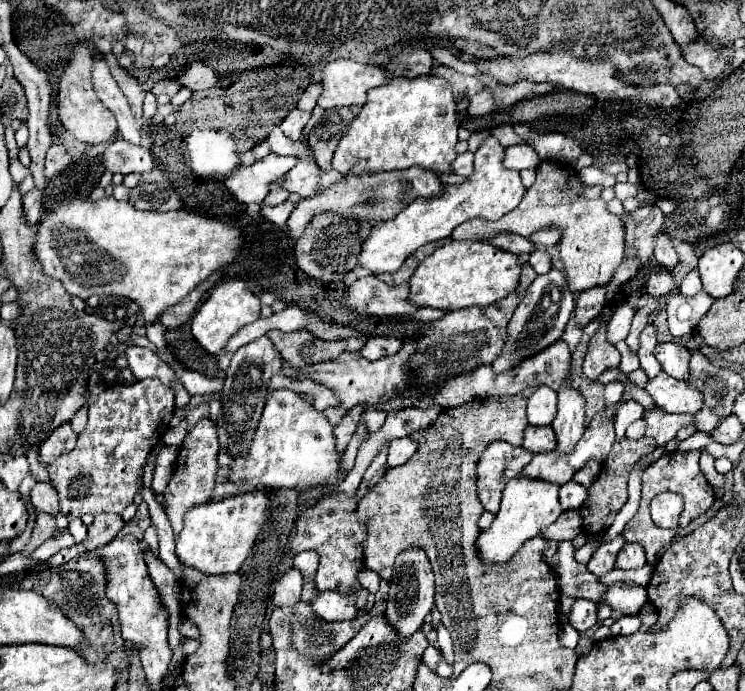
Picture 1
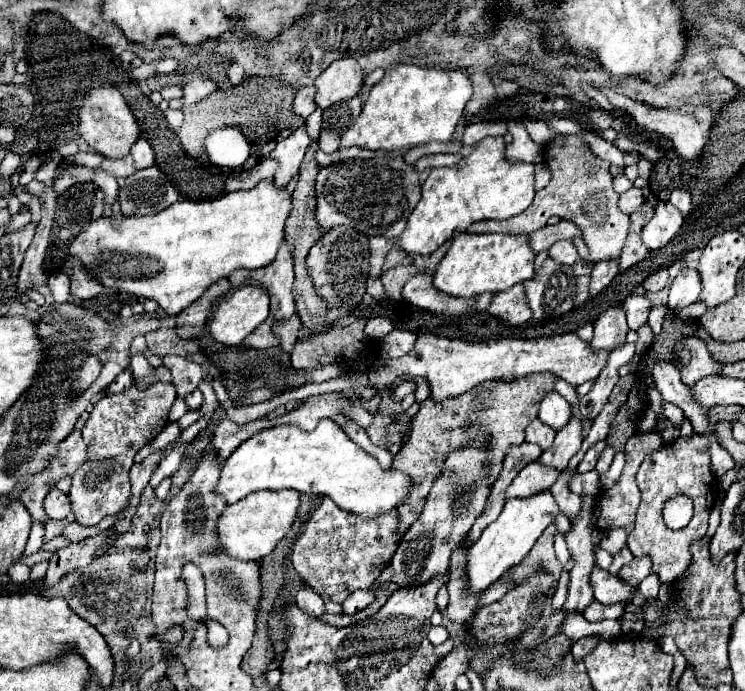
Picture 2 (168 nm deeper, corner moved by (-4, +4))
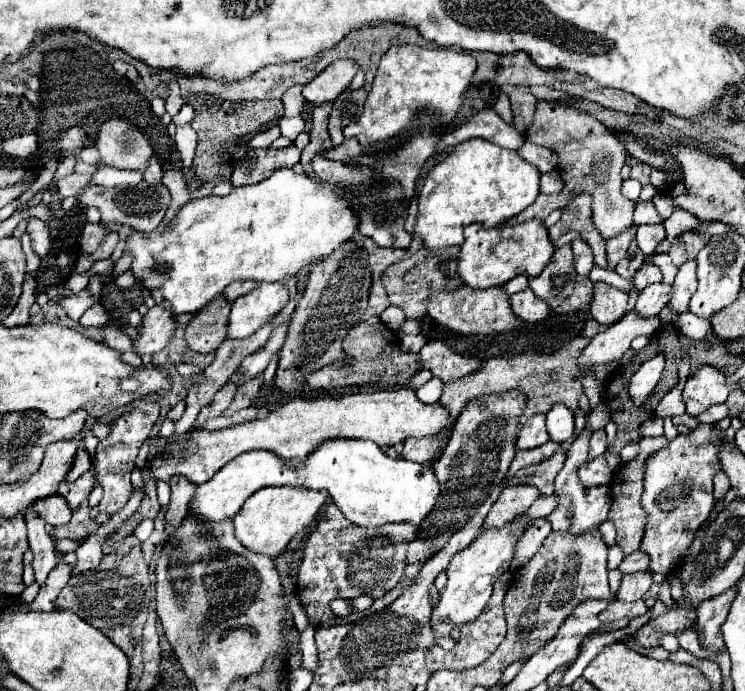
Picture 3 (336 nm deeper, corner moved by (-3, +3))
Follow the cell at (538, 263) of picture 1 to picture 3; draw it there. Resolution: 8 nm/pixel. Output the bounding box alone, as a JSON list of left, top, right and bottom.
[573,239,595,277]

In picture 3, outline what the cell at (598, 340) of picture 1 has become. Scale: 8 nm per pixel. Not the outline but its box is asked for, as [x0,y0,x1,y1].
[591,283,627,323]

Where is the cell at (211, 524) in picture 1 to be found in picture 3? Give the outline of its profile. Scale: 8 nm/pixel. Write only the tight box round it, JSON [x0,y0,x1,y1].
[233,487,329,557]

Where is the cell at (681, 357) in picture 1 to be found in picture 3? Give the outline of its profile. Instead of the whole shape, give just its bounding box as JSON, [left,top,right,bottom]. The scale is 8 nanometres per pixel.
[683,367,729,417]

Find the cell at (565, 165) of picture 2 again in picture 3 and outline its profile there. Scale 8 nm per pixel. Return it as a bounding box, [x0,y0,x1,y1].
[507,101,635,239]

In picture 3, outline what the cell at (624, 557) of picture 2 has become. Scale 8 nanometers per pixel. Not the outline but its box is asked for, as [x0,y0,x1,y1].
[619,551,651,575]

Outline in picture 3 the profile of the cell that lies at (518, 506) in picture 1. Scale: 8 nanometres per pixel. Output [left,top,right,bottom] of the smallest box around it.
[431,517,525,637]

